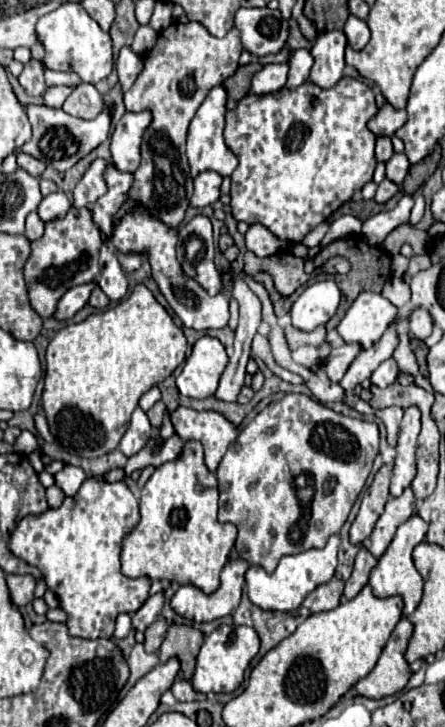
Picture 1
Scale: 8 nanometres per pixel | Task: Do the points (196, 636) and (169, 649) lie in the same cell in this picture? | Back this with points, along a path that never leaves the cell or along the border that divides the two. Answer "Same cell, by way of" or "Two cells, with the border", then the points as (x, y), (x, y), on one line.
Same cell, by way of (182, 639)

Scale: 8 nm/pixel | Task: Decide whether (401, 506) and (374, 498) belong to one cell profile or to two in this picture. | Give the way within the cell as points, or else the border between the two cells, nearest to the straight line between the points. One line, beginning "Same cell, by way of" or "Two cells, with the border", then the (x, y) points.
Two cells, with the border (368, 541), (390, 496)

